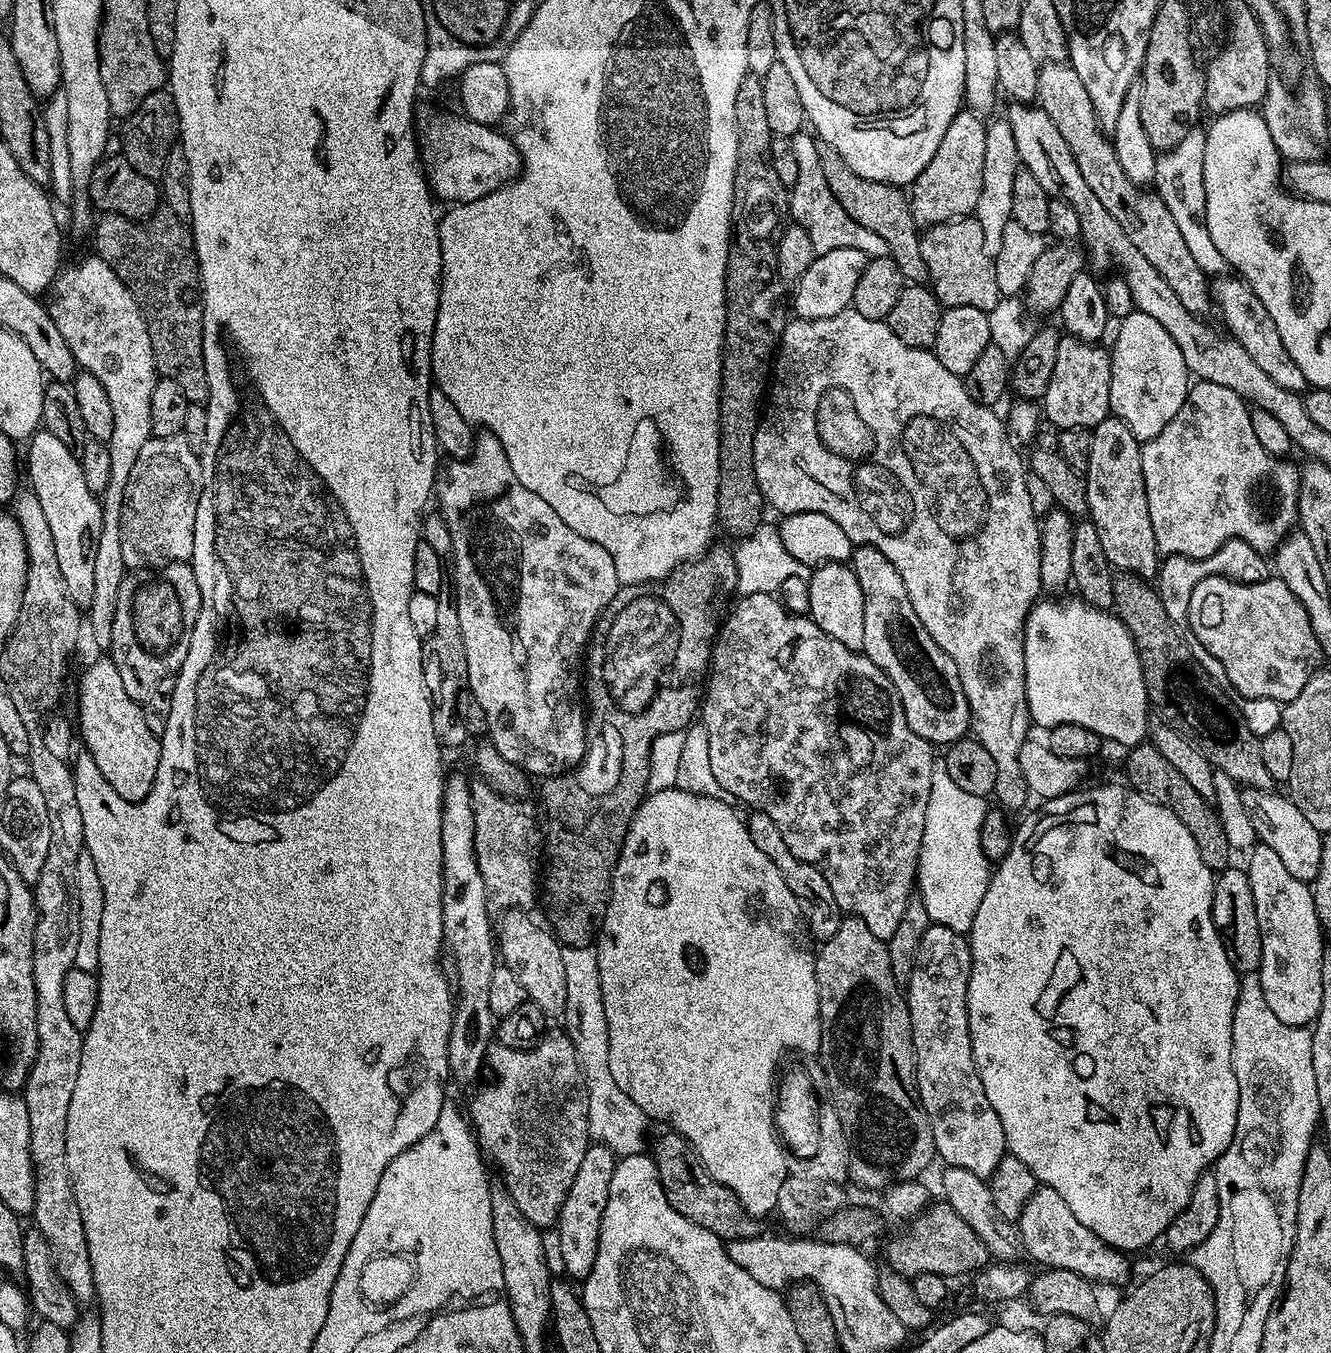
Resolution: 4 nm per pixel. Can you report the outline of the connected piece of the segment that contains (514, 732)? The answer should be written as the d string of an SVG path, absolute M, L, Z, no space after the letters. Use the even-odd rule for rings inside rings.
M484 430L475 437L472 454L467 460L447 461L448 465L441 467L436 474L434 500L440 503L438 514L444 519L446 530L450 530L452 554L450 557L450 580L456 583L454 603L458 610L458 626L462 626L462 646L466 646L466 681L467 691L472 691L478 707L484 711L484 718L488 721L487 739L498 752L512 762L529 777L551 778L565 772L571 772L584 757L584 750L588 746L588 725L586 723L586 708L582 703L582 661L586 656L586 649L592 639L592 633L600 613L604 607L615 598L616 592L622 586L618 574L614 570L614 558L598 546L598 542L590 542L582 538L582 534L574 534L558 514L547 502L542 502L538 494L526 490L522 482L518 482L514 469L510 467L510 458L506 458L506 450L502 450L502 442L490 431Z

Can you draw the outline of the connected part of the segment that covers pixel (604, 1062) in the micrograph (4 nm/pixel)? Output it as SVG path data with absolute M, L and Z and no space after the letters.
M564 946L562 966L566 966L566 1006L562 1023L572 1040L590 1094L588 1135L595 1143L604 1144L617 1158L644 1152L649 1143L648 1116L638 1102L634 1102L630 1094L626 1094L626 1090L614 1082L614 1074L610 1074L610 1038L606 1010L602 1006L602 986L595 951L588 946Z

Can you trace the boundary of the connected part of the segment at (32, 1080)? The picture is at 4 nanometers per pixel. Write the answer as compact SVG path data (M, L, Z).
M33 735L26 763L32 780L38 782L38 790L42 790L46 814L50 814L50 850L34 885L36 929L32 935L32 969L36 991L38 1054L22 1089L26 1114L30 1114L30 1154L34 1170L34 1206L30 1216L36 1219L35 1231L42 1233L52 1248L56 1273L72 1291L77 1305L84 1306L96 1300L96 1287L86 1230L82 1226L82 1213L78 1211L70 1170L66 1166L66 1114L70 1114L70 1094L74 1094L84 1042L82 1033L66 1015L66 1005L62 1002L64 976L75 965L78 954L80 893L76 887L76 870L81 867L85 855L82 814L78 810L78 794L74 794L71 767L50 754L44 745L43 735Z

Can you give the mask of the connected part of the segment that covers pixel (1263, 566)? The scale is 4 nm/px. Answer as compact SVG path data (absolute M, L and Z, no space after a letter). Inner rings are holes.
M1227 540L1220 549L1206 558L1167 557L1154 577L1154 587L1162 598L1162 606L1166 606L1166 614L1170 614L1170 622L1174 622L1177 628L1188 628L1190 594L1193 593L1194 586L1202 582L1202 578L1211 576L1224 576L1227 580L1235 580L1237 584L1257 584L1269 579L1270 560L1265 553L1254 550L1254 546L1250 546L1245 540Z

